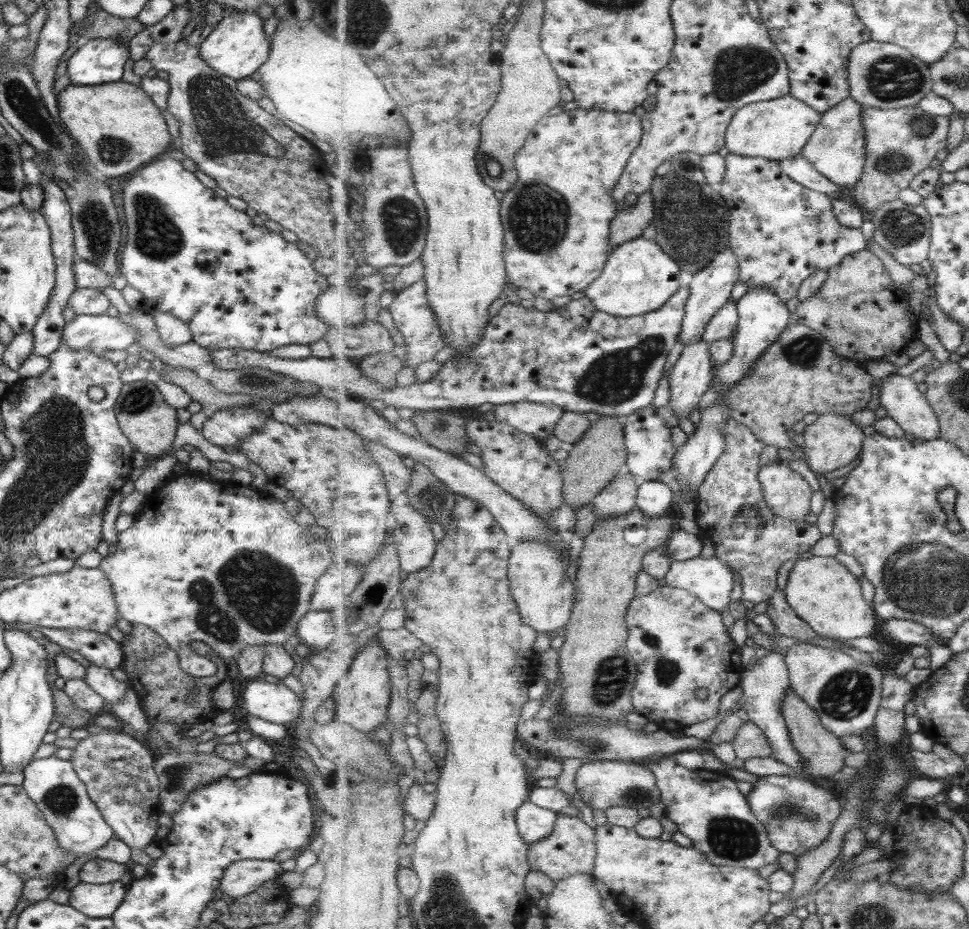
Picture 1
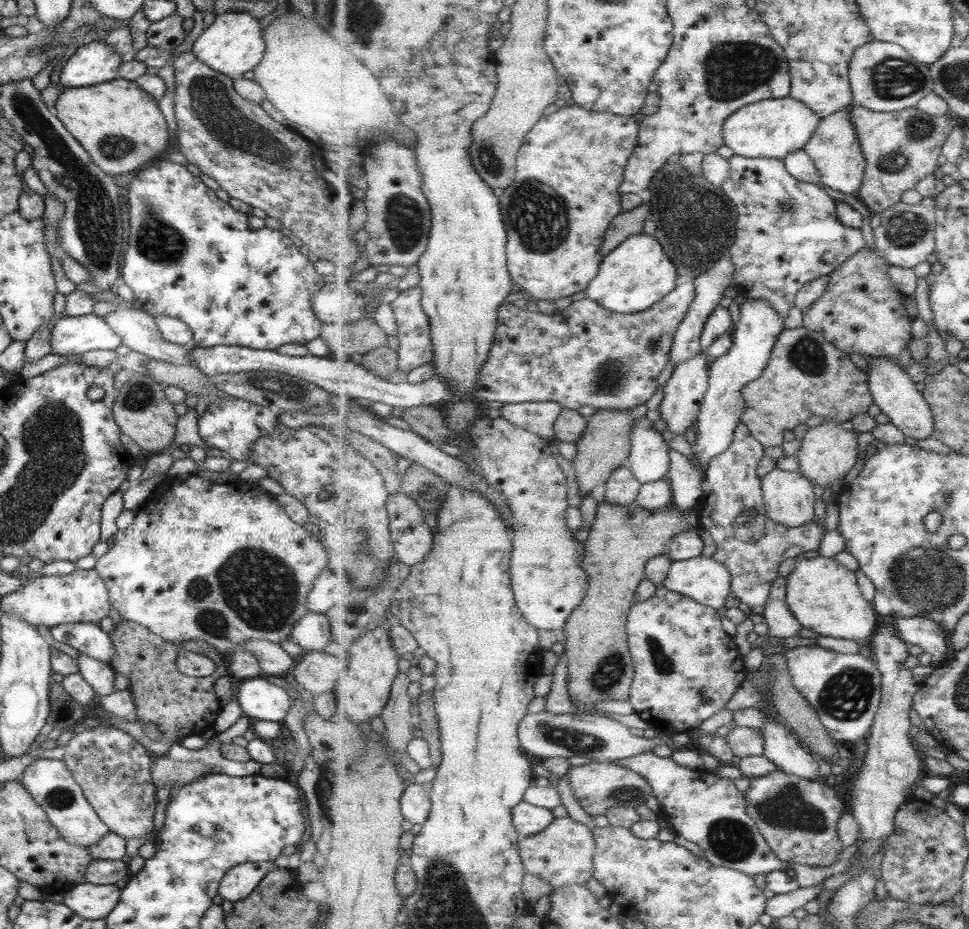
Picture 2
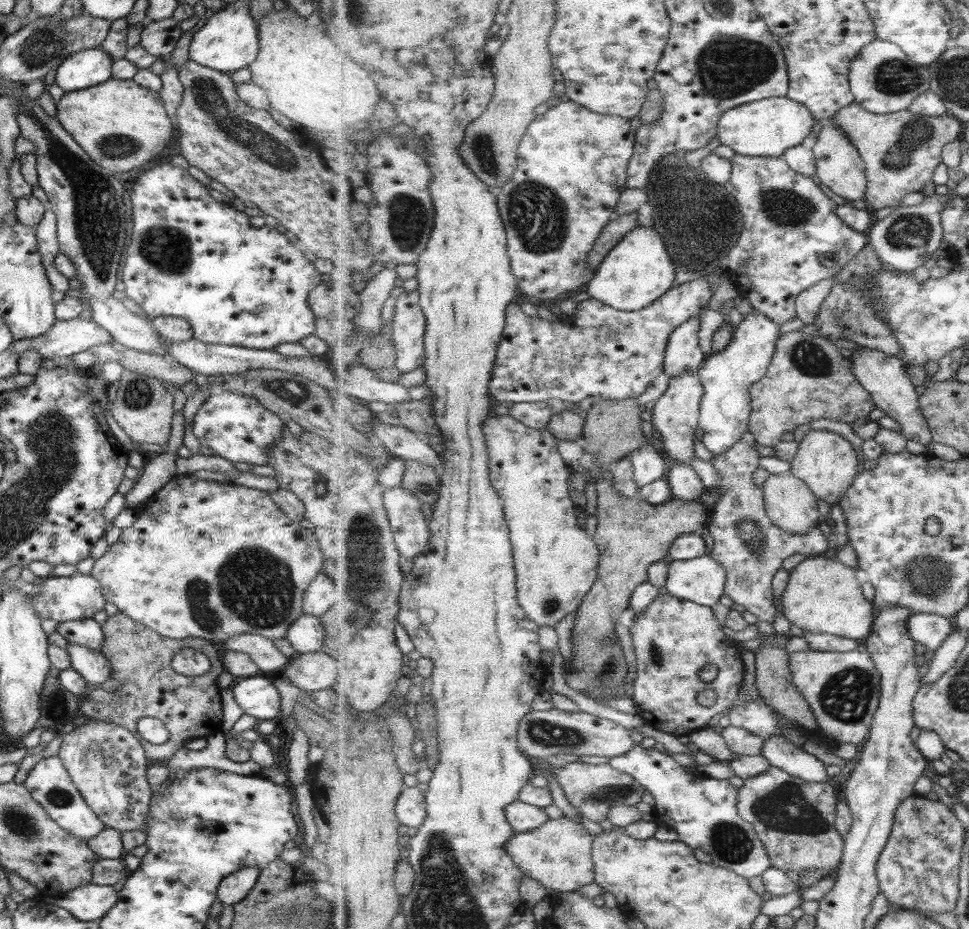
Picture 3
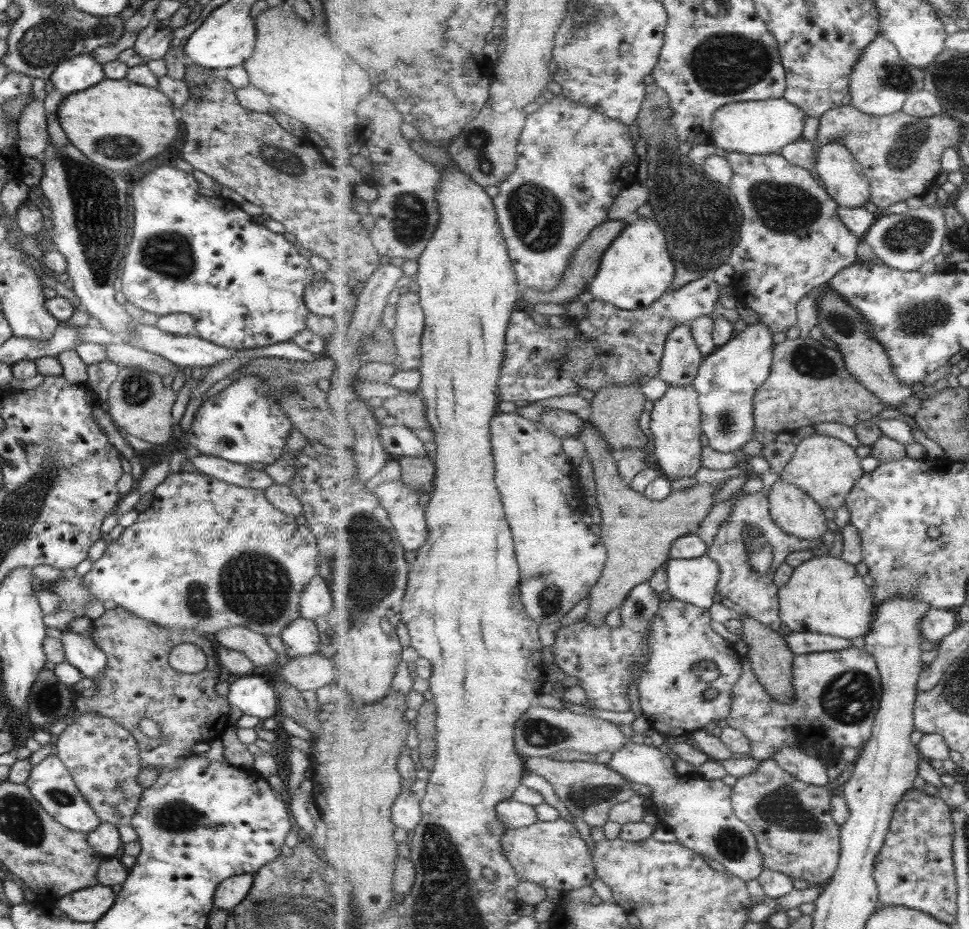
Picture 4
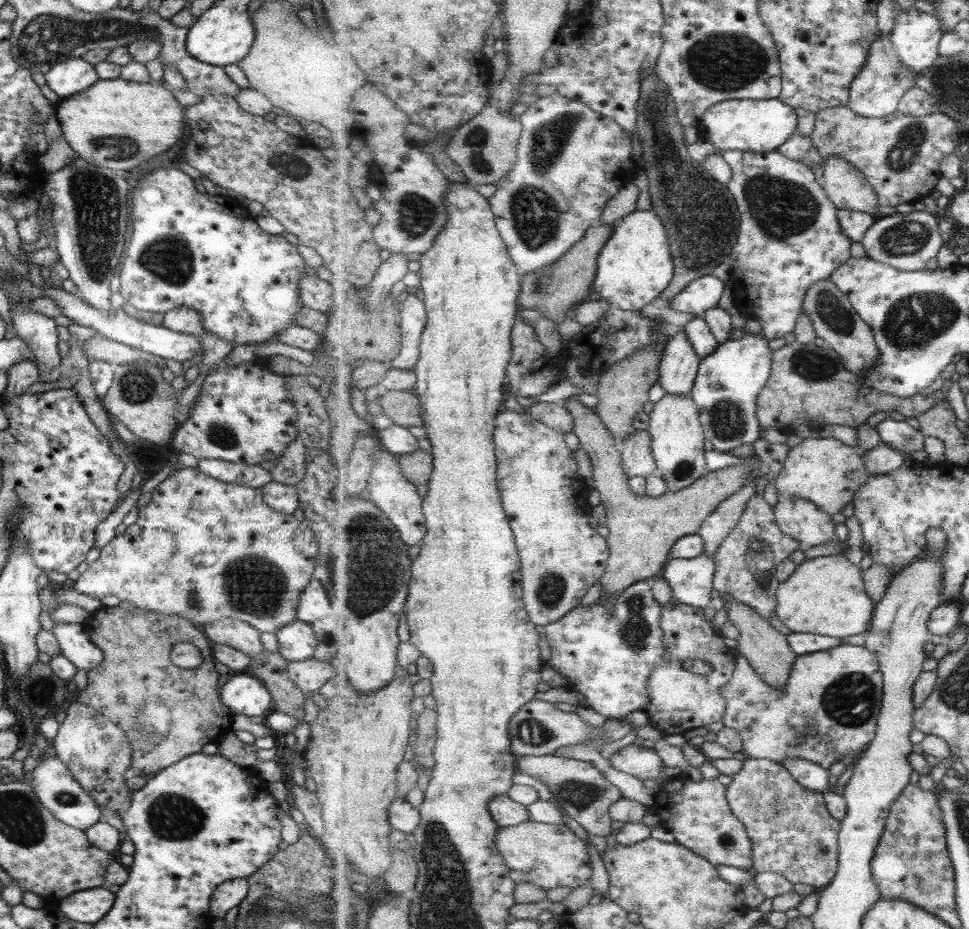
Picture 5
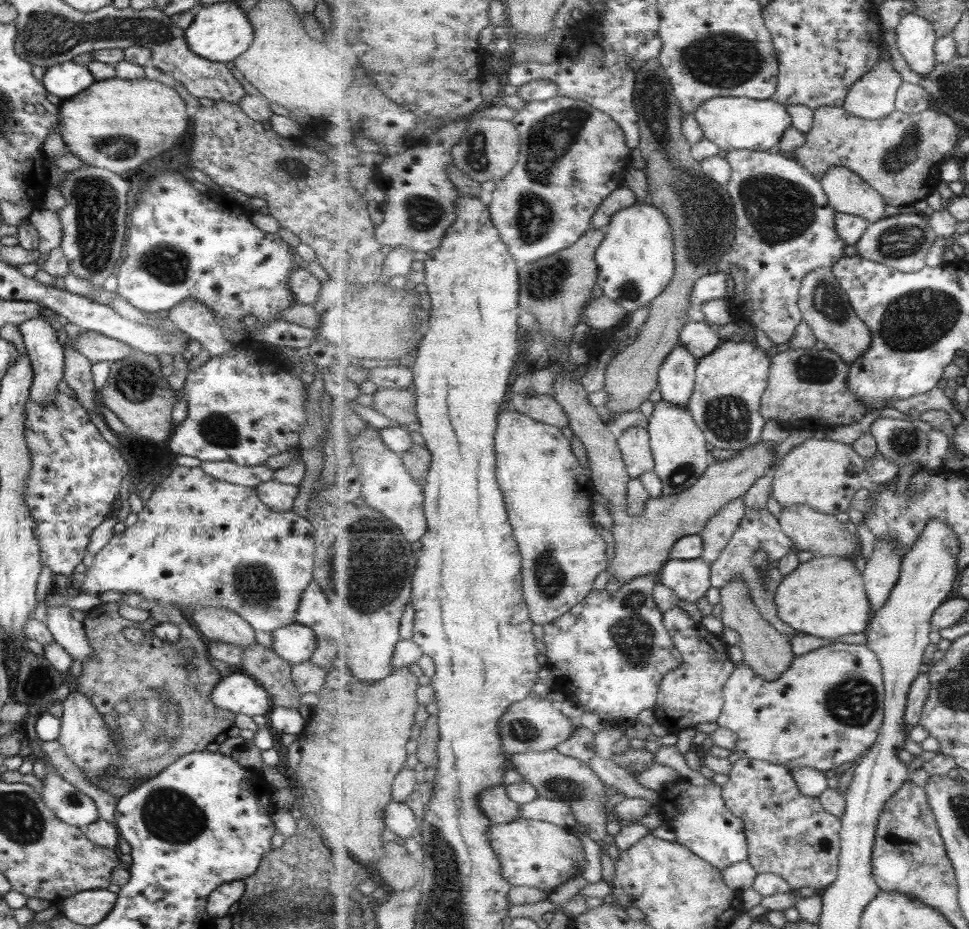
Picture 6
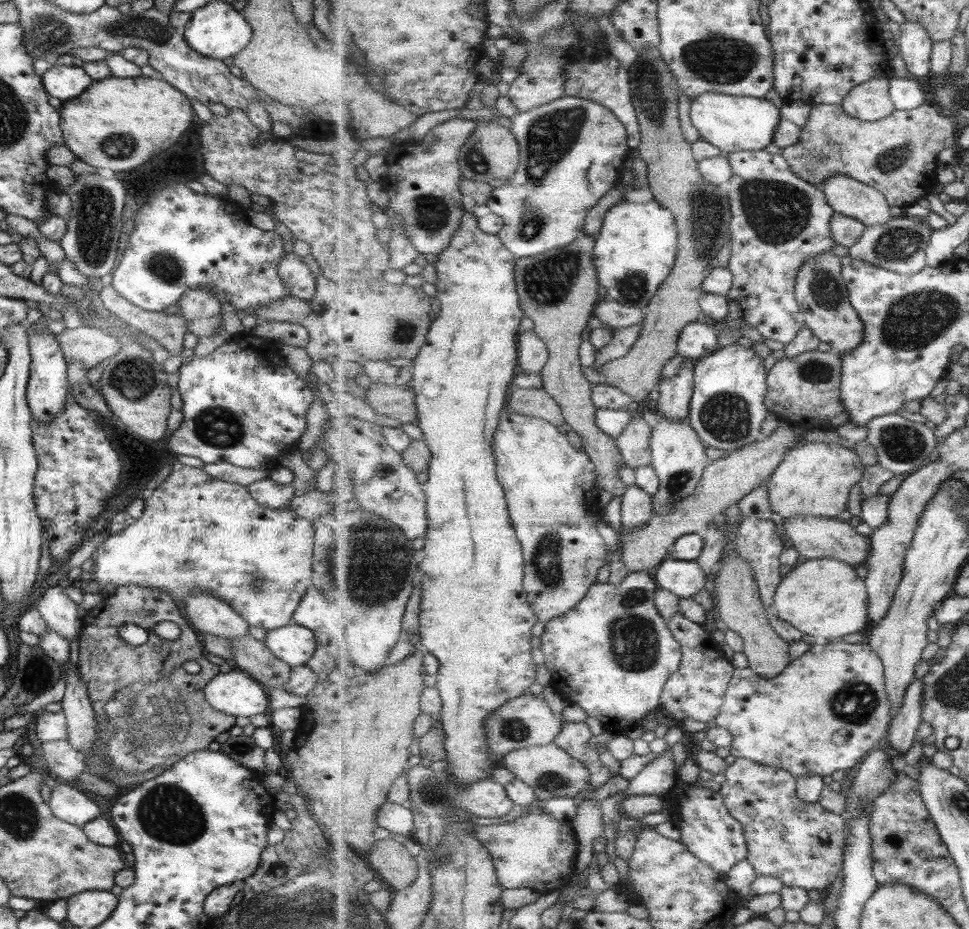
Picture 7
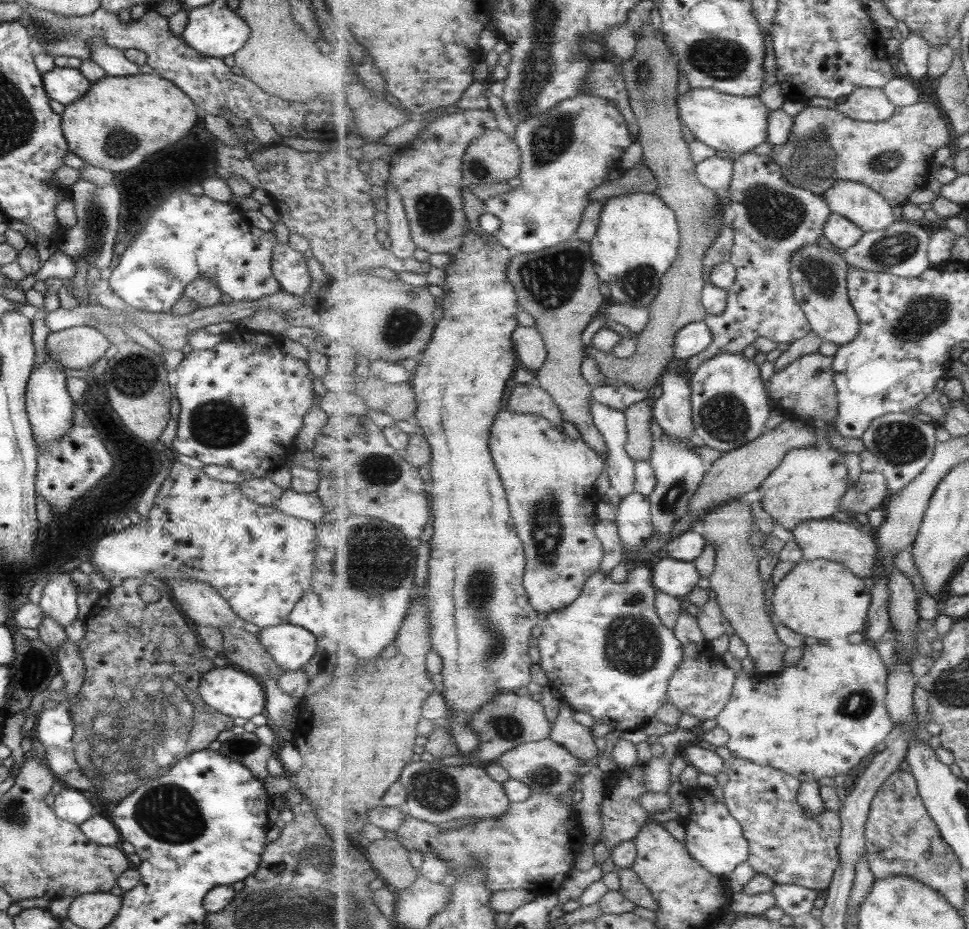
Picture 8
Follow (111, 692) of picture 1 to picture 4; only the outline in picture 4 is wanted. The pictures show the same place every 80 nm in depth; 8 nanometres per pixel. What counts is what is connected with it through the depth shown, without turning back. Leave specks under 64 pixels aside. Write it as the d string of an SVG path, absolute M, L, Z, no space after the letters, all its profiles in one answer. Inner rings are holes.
M71 630L61 631L61 642L65 661L79 670L83 678L93 679L105 667L106 657L91 639L83 638Z

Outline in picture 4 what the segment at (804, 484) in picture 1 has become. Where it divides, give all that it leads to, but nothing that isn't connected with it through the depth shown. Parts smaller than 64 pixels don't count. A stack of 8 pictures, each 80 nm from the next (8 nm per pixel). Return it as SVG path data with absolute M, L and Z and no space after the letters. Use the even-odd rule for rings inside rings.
M779 477L771 486L768 499L771 516L787 534L815 540L829 530L824 508L796 484Z

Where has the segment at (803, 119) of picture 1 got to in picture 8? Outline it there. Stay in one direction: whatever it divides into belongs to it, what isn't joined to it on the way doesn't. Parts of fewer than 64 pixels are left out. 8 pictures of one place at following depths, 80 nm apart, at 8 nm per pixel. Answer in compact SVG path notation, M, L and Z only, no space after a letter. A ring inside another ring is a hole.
M690 88L678 98L681 119L696 141L703 142L717 151L749 153L753 148L769 141L770 112L759 97L735 96L715 89Z

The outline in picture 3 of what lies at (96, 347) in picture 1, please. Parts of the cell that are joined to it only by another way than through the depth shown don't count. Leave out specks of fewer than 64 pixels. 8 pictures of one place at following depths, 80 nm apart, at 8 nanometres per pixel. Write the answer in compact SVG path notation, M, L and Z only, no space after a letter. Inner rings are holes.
M77 316L71 320L56 320L51 325L51 328L41 336L21 340L13 339L6 350L16 354L18 357L22 352L30 348L41 358L58 359L61 356L71 356L72 354L77 354L77 352L85 351L93 345L108 343L110 340L112 340L112 337L102 328L99 328L92 320L86 321Z

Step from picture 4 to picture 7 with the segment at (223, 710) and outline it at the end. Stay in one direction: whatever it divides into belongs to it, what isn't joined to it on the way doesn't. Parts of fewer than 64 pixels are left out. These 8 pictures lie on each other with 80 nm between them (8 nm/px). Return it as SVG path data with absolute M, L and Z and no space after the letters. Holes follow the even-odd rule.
M132 584L118 586L112 595L103 598L96 607L88 610L82 621L77 670L81 682L85 684L92 708L96 728L95 747L98 748L95 758L84 760L84 763L89 773L108 780L117 788L114 797L125 795L138 784L159 776L189 752L207 748L217 734L228 731L235 724L234 716L217 712L205 702L203 688L215 674L219 674L219 668L205 659L199 633L186 621L180 605L170 594ZM163 621L172 622L179 627L179 636L175 640L164 640L154 634L153 627ZM128 623L146 631L145 644L131 646L119 637L117 628ZM189 660L197 662L201 667L198 674L189 675L181 668L181 664Z

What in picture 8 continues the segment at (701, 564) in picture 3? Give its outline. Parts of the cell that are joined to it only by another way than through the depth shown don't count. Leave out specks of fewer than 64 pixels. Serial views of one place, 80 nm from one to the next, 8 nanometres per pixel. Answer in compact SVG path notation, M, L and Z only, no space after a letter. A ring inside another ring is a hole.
M664 557L652 566L654 585L658 591L673 596L687 596L697 588L702 576L694 562L685 562L673 557Z

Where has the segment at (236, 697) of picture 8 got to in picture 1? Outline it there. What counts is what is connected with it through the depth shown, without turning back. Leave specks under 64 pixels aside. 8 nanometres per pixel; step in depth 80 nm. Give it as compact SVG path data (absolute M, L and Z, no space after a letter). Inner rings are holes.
M259 677L253 678L245 686L241 698L247 715L273 725L286 727L301 710L301 703L295 693L282 683L269 684Z

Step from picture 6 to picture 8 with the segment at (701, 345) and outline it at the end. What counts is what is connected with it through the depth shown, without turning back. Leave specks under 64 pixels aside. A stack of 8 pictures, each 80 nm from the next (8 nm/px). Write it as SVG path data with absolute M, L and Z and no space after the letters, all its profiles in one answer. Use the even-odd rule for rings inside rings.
M704 320L692 322L678 332L675 356L677 359L686 360L690 356L707 350L712 342L713 333L709 325Z

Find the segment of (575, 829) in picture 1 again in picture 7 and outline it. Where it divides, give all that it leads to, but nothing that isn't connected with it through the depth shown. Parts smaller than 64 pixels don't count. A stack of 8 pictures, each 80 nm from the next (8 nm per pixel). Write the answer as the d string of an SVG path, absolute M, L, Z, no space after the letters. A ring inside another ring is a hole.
M537 800L530 809L510 823L477 825L472 834L491 853L503 889L529 888L537 892L553 893L565 888L577 871L579 840L571 822L554 820L544 813Z

